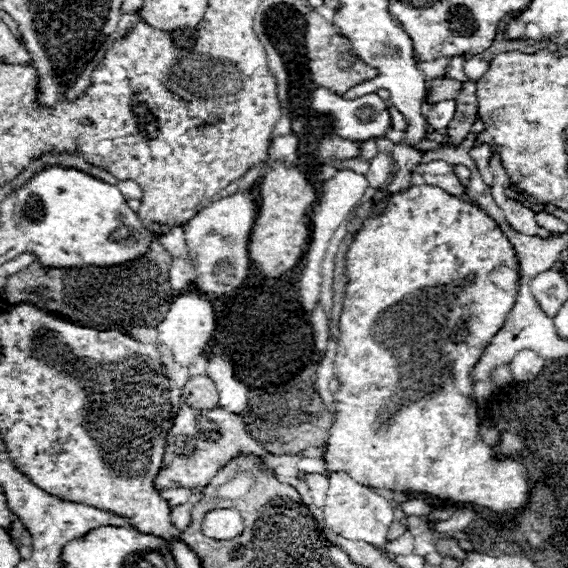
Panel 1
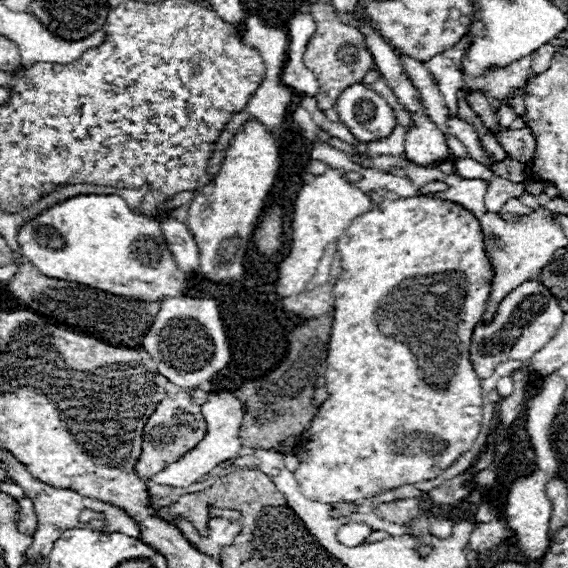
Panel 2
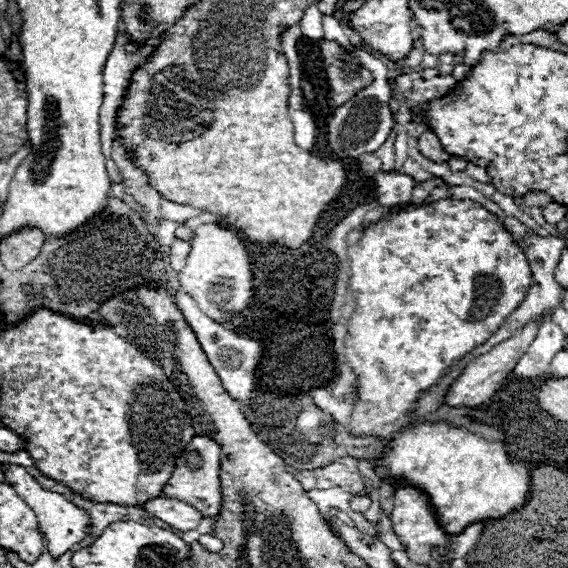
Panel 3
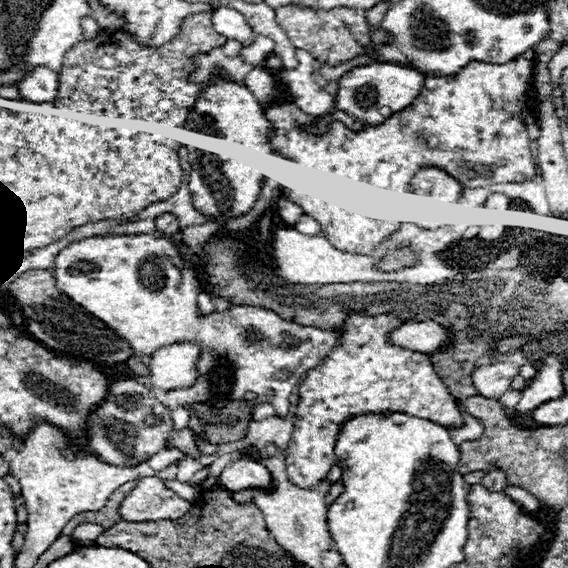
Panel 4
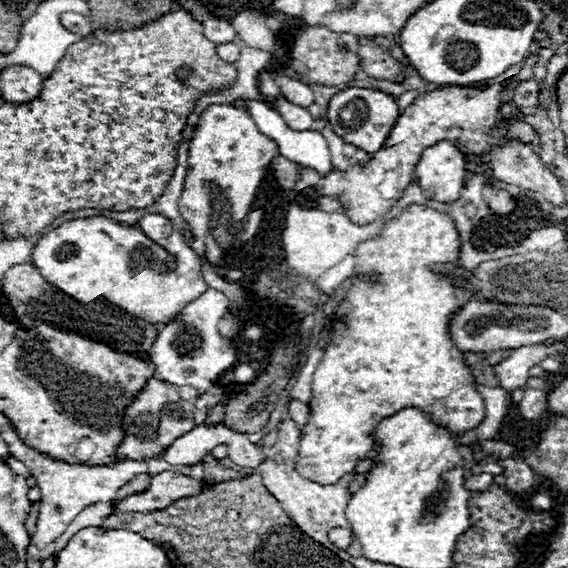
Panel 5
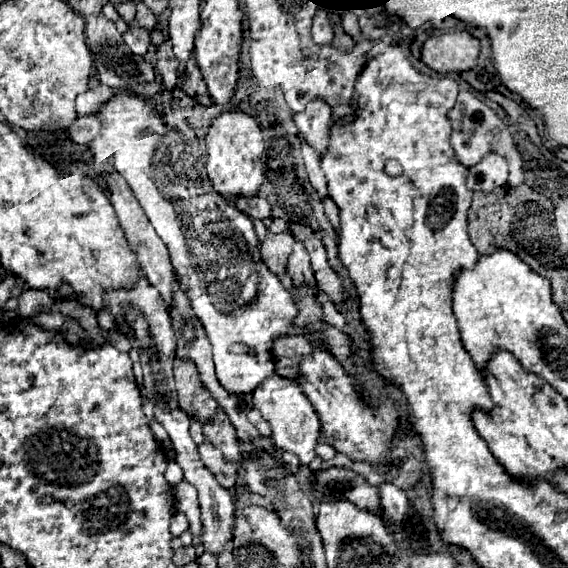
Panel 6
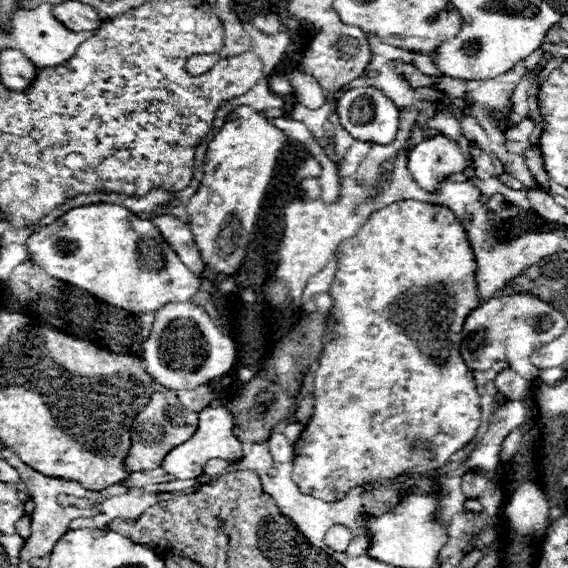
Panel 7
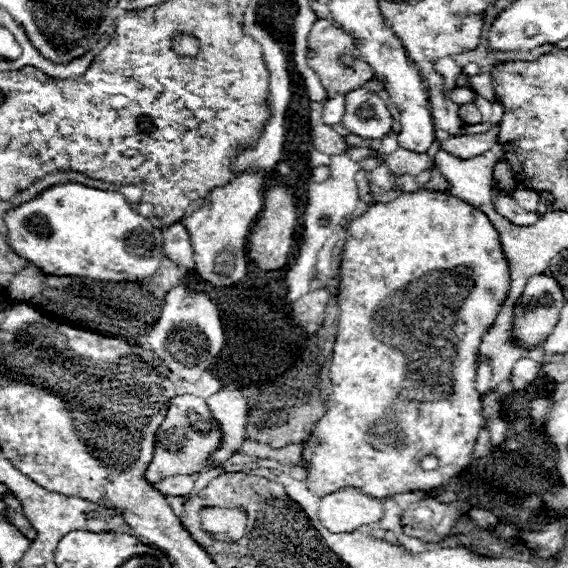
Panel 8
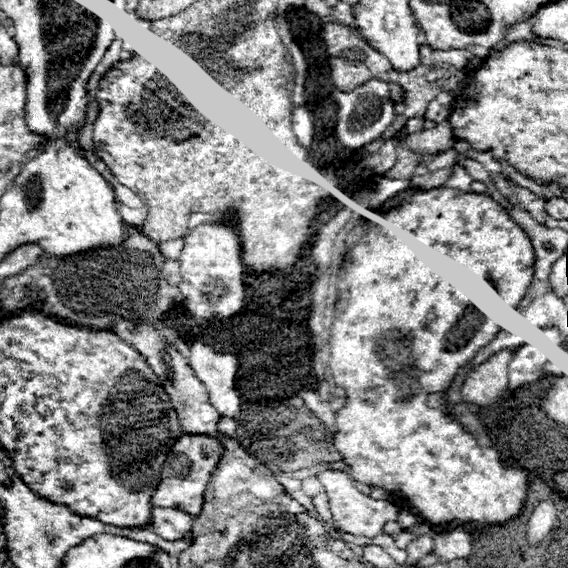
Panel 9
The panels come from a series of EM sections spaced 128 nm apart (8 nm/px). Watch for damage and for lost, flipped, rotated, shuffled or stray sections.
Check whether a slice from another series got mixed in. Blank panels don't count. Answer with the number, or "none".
6

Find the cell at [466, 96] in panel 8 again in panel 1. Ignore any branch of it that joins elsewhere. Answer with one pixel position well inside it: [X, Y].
[443, 90]

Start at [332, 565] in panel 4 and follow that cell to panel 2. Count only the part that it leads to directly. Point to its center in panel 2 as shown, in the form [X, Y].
[351, 535]

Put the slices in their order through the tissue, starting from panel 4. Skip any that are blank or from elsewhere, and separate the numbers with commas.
4, 5, 7, 2, 8, 1, 9, 3

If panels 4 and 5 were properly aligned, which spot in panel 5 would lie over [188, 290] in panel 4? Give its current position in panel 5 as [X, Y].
[197, 281]

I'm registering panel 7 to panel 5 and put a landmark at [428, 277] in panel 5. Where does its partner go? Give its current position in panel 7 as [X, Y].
[420, 282]

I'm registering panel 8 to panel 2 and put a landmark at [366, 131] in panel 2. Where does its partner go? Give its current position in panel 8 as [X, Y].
[366, 131]

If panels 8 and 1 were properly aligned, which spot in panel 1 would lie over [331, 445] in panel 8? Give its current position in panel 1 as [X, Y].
[331, 445]

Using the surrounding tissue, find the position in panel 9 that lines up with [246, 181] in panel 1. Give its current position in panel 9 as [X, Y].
[238, 192]

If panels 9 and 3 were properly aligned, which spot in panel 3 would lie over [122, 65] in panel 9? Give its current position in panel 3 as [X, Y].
[127, 57]

